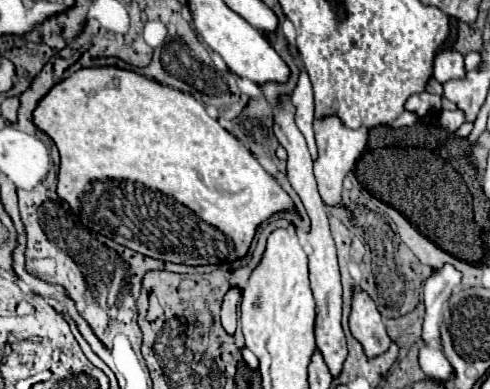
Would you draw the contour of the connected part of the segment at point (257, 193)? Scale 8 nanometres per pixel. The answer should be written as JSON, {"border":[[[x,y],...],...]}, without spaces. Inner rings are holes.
{"border":[[[97,66],[97,68],[81,68],[81,70],[73,72],[69,78],[53,84],[51,90],[37,102],[37,106],[33,110],[33,124],[41,132],[45,132],[55,142],[55,146],[59,148],[61,164],[59,164],[59,176],[57,176],[57,196],[63,202],[67,202],[71,210],[75,210],[73,214],[77,214],[81,224],[89,230],[95,230],[95,232],[101,232],[103,236],[109,236],[117,244],[145,256],[151,256],[151,258],[165,256],[167,262],[183,262],[183,264],[191,264],[191,266],[233,262],[235,258],[243,258],[247,254],[249,244],[253,240],[253,234],[265,218],[269,218],[271,214],[275,214],[279,210],[287,210],[287,208],[293,206],[291,198],[277,184],[277,180],[251,156],[251,152],[245,146],[241,146],[237,142],[235,136],[231,136],[223,126],[217,124],[215,118],[211,118],[205,112],[205,106],[201,102],[197,102],[195,98],[191,98],[191,96],[187,96],[187,94],[183,94],[175,88],[169,88],[169,86],[163,86],[155,80],[149,80],[149,78],[145,78],[145,76],[141,76],[133,70],[125,70],[125,68],[119,68],[119,66]],[[89,176],[131,178],[133,182],[131,180],[95,180],[95,182],[107,182],[109,186],[93,186],[91,184],[91,194],[87,194],[87,192],[83,194],[83,186],[87,186]]]}

